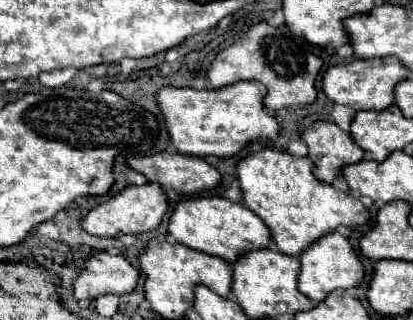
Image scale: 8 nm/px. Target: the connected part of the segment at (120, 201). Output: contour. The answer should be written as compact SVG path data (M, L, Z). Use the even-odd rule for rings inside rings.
M159 184L127 186L109 200L93 206L85 216L81 216L81 228L95 236L117 236L117 234L141 234L155 230L167 212L167 196Z

